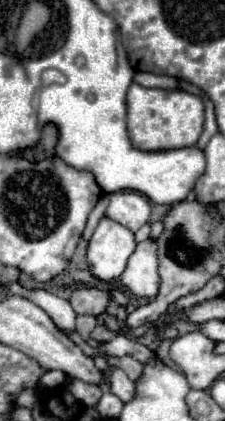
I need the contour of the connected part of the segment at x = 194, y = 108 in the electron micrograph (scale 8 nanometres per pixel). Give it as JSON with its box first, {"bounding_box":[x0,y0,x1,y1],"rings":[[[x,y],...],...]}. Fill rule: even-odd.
{"bounding_box":[128,84,204,152],"rings":[[[132,84],[128,90],[128,136],[132,146],[144,152],[164,152],[194,146],[204,126],[204,104],[188,92],[170,92]]]}

